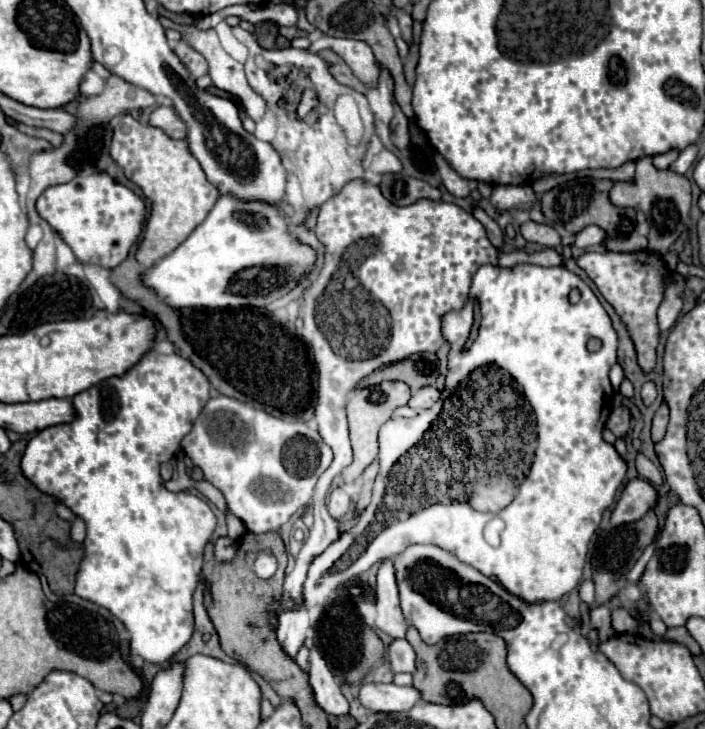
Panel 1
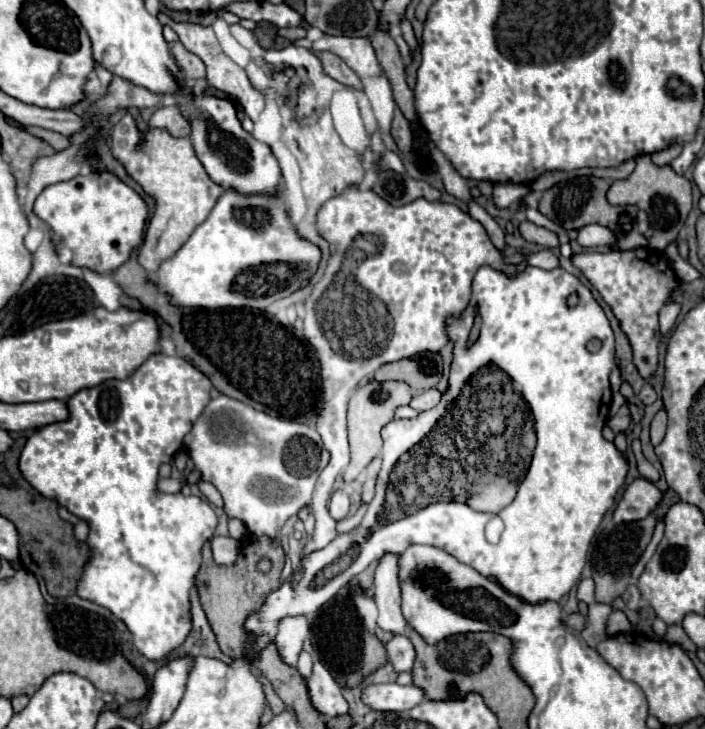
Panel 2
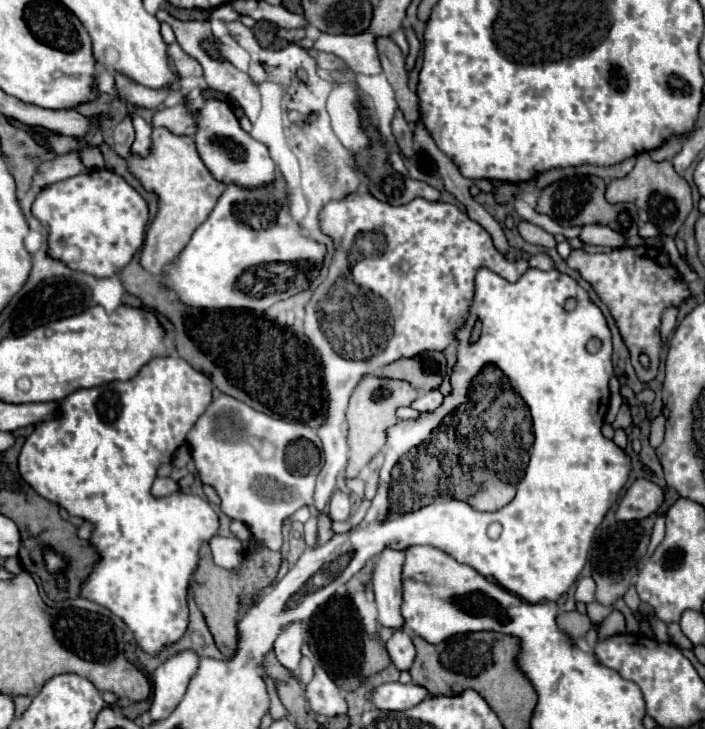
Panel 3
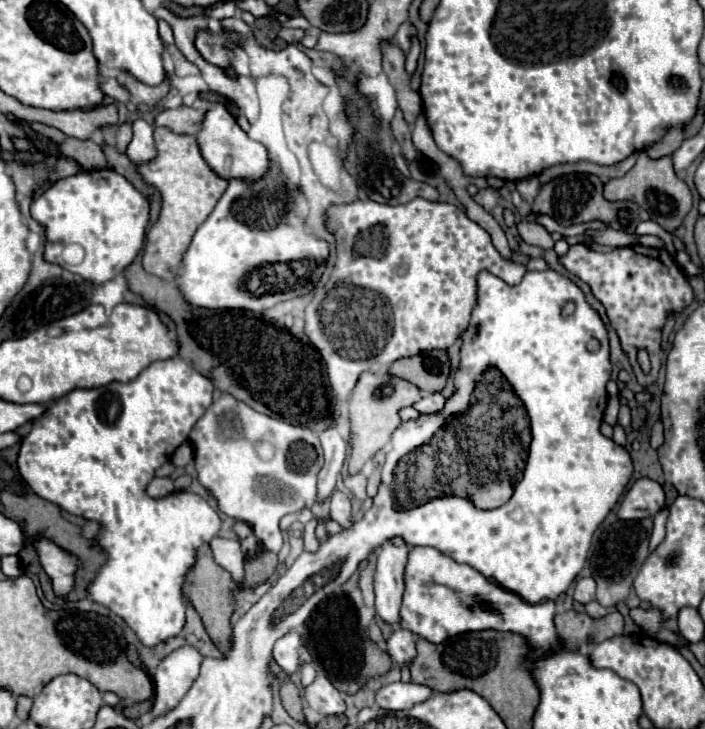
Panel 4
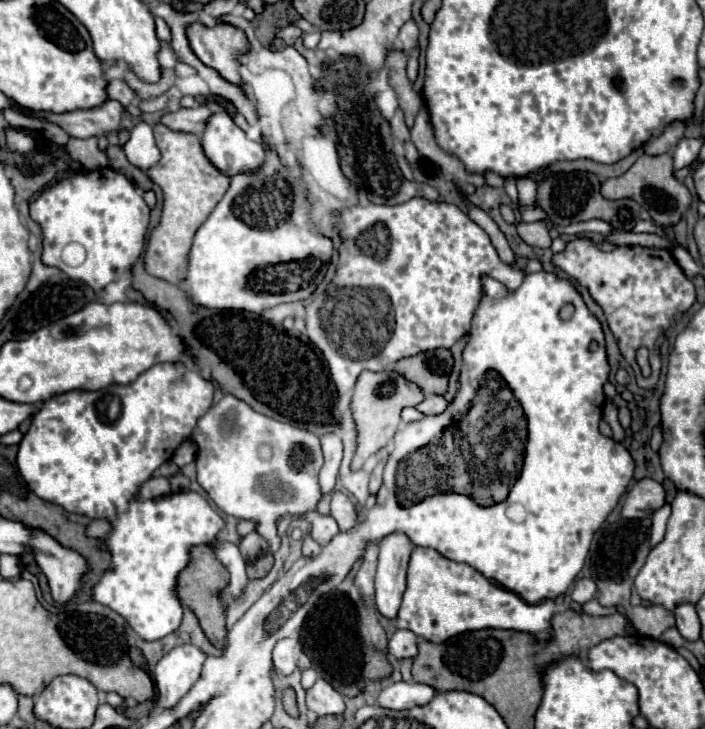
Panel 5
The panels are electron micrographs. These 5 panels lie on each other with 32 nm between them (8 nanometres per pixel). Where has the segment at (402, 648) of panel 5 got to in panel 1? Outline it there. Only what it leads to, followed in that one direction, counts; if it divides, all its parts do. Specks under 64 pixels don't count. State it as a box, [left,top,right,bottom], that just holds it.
[388,640,416,672]

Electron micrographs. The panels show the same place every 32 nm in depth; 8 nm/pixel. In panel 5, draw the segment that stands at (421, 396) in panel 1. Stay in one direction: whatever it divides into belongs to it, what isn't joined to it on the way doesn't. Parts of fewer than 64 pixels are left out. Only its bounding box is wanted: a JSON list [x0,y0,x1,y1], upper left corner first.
[416,394,448,414]

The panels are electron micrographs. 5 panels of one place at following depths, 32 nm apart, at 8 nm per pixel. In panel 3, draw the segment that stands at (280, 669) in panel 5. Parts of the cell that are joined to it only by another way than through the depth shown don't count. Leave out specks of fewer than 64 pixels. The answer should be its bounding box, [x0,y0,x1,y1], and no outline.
[274,622,304,670]

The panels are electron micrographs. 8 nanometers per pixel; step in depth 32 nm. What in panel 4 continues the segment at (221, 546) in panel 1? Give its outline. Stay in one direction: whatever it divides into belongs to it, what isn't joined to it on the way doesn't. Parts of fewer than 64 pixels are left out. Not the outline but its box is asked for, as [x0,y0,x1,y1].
[210,538,244,582]

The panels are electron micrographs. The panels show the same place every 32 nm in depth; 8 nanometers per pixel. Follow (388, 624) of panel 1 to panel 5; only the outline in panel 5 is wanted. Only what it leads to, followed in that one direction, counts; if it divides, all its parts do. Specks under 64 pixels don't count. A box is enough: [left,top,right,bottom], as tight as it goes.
[376,534,414,620]

